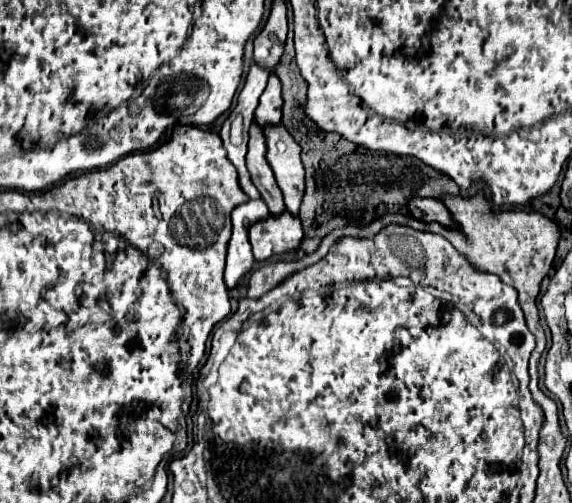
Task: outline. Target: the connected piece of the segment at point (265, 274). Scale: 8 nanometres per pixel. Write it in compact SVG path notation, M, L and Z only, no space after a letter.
M333 229L329 235L323 237L321 245L317 251L301 257L301 259L295 259L295 261L275 261L275 263L267 263L267 265L261 265L259 269L255 269L251 273L251 279L249 279L249 297L251 299L259 299L261 295L265 295L269 289L273 289L277 283L281 283L283 279L287 279L291 273L303 269L303 267L309 267L313 263L317 263L331 247L331 243L335 243L335 239L347 235L343 229Z

